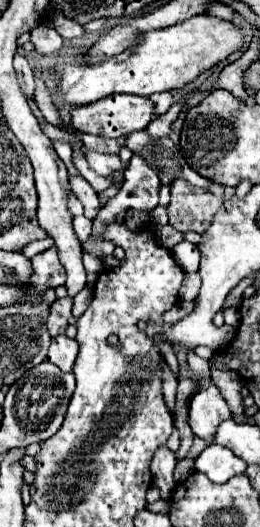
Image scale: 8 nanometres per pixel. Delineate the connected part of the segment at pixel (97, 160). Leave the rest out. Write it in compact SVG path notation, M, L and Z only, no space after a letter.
M87 152L87 162L101 176L111 176L113 172L125 172L129 166L129 164L123 164L119 156L107 156L97 152Z

